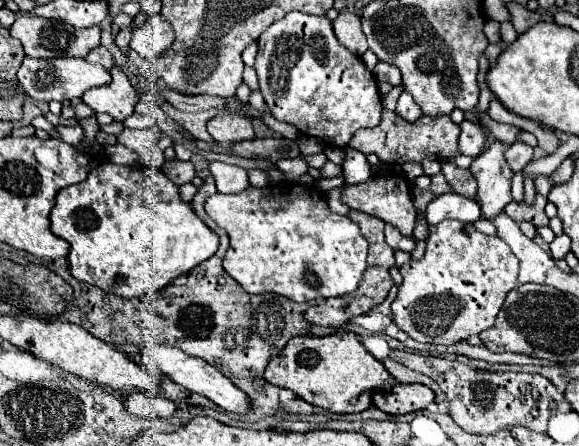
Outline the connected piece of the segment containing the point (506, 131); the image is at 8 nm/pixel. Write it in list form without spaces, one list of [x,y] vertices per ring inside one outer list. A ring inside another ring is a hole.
[[[484,113],[484,115],[480,117],[480,123],[486,125],[486,129],[488,129],[488,131],[498,139],[498,141],[508,143],[508,145],[512,145],[512,143],[516,141],[518,133],[520,133],[520,129],[514,127],[514,125],[502,125],[502,123],[492,121],[492,119],[488,117],[488,113]]]

